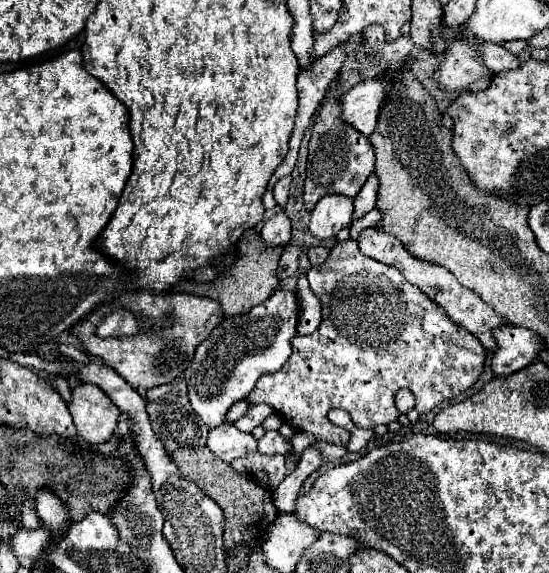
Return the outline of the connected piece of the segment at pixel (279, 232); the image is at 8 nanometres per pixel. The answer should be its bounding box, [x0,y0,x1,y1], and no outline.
[260,213,290,245]

